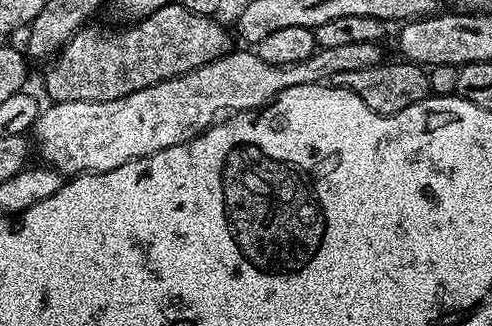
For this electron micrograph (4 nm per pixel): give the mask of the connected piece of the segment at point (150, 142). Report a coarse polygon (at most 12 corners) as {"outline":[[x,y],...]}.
{"outline":[[340,44],[297,64],[232,49],[117,100],[51,102],[33,146],[65,176],[193,140],[285,88],[379,65]]}

